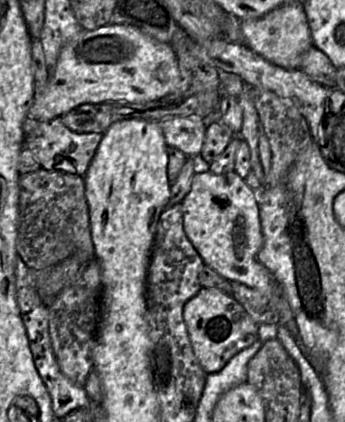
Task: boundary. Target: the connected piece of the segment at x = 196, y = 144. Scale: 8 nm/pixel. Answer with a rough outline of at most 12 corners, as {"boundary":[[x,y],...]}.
{"boundary":[[197,116],[160,122],[168,146],[200,154],[206,125]]}

